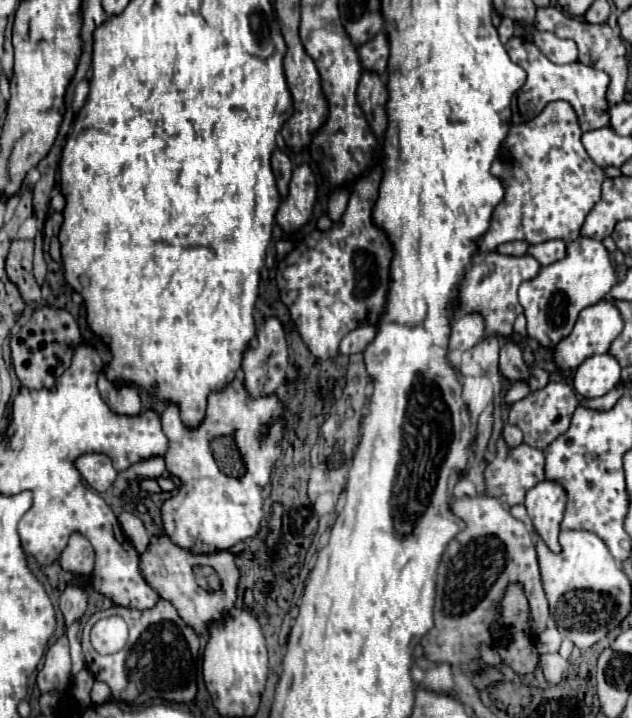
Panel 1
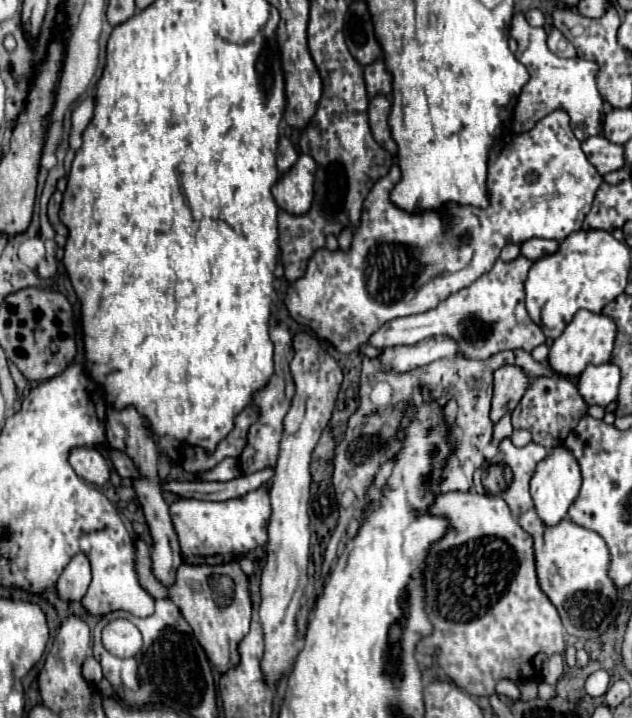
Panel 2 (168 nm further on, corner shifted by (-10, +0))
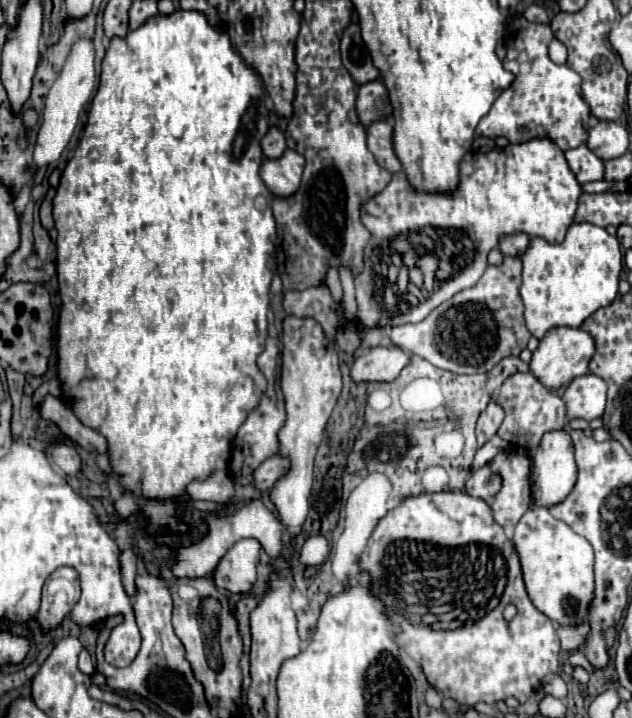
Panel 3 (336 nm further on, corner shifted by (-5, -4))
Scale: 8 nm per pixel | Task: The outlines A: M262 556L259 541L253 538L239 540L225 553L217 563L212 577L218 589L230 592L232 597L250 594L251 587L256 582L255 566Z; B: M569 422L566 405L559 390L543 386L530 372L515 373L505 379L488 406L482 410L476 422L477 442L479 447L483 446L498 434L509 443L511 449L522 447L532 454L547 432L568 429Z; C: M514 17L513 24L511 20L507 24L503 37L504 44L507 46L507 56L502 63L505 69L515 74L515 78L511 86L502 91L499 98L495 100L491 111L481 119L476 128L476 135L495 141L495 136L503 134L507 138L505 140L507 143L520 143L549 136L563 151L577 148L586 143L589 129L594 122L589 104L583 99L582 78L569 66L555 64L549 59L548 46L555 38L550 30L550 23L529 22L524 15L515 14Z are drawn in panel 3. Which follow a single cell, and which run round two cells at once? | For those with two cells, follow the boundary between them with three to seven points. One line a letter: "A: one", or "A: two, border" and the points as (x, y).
A: one
B: two, border (493, 398), (504, 411), (504, 418), (498, 428), (498, 433)
C: one

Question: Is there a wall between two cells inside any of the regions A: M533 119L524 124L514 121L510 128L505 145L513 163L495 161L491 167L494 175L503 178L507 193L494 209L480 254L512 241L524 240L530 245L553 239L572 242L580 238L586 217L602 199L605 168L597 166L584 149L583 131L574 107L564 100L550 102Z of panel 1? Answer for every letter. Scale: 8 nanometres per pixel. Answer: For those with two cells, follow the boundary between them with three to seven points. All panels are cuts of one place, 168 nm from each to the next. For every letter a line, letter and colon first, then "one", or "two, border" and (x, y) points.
A: one

